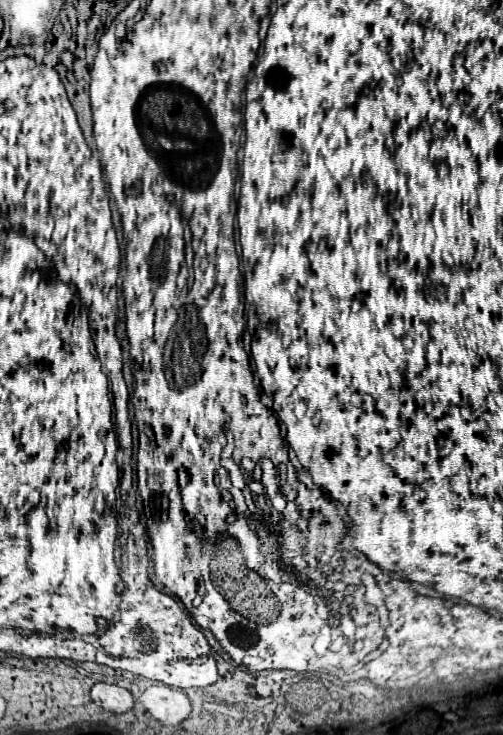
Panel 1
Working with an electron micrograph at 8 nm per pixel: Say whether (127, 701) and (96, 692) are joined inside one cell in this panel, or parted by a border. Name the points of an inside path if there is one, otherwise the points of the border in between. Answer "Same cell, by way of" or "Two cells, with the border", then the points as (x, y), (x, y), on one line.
Same cell, by way of (112, 694)

